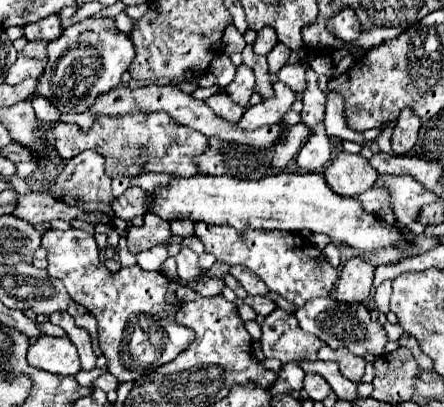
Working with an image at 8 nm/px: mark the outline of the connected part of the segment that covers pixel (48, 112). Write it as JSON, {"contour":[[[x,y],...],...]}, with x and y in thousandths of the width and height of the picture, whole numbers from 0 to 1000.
{"contour":[[[74,231],[70,256],[74,256],[74,270],[79,270],[79,280],[83,280],[88,295],[101,295],[101,300],[128,300],[133,285],[137,285],[137,275],[133,275],[101,236],[92,236],[92,231]]]}

